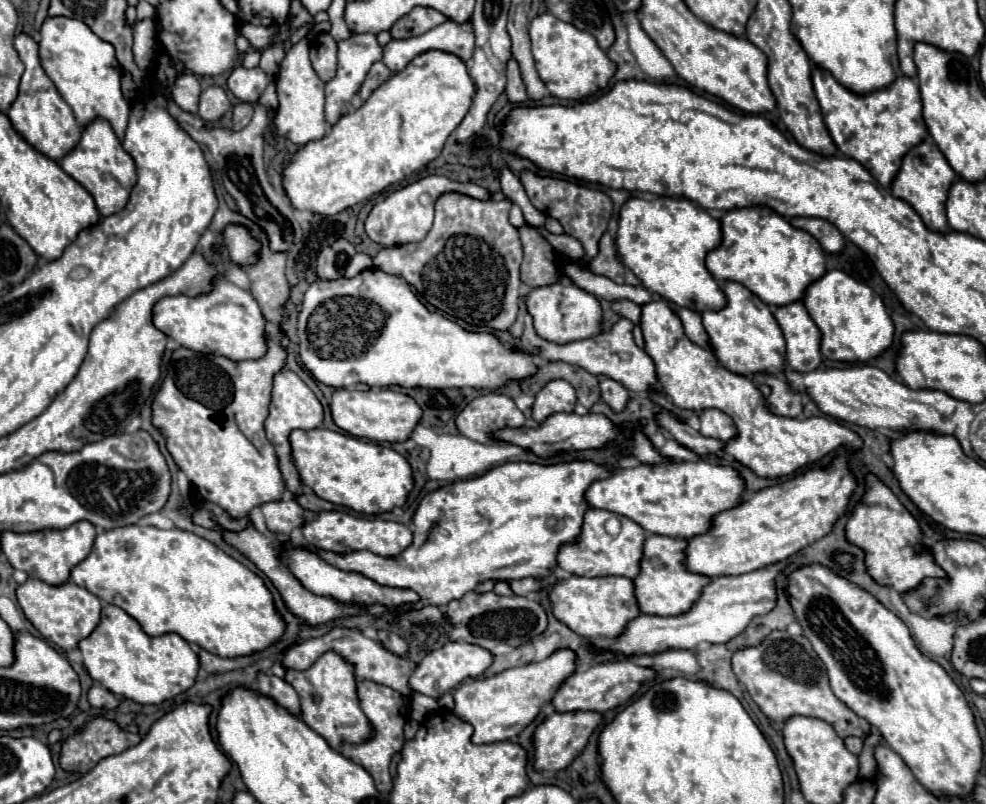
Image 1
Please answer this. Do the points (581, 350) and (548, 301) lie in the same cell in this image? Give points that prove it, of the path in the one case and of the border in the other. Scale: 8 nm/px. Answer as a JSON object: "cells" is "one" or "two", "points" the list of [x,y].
{"cells":"two","points":[[553,343],[556,343],[556,345],[566,345],[566,343],[573,343],[574,341],[589,339],[591,336],[595,335]]}

